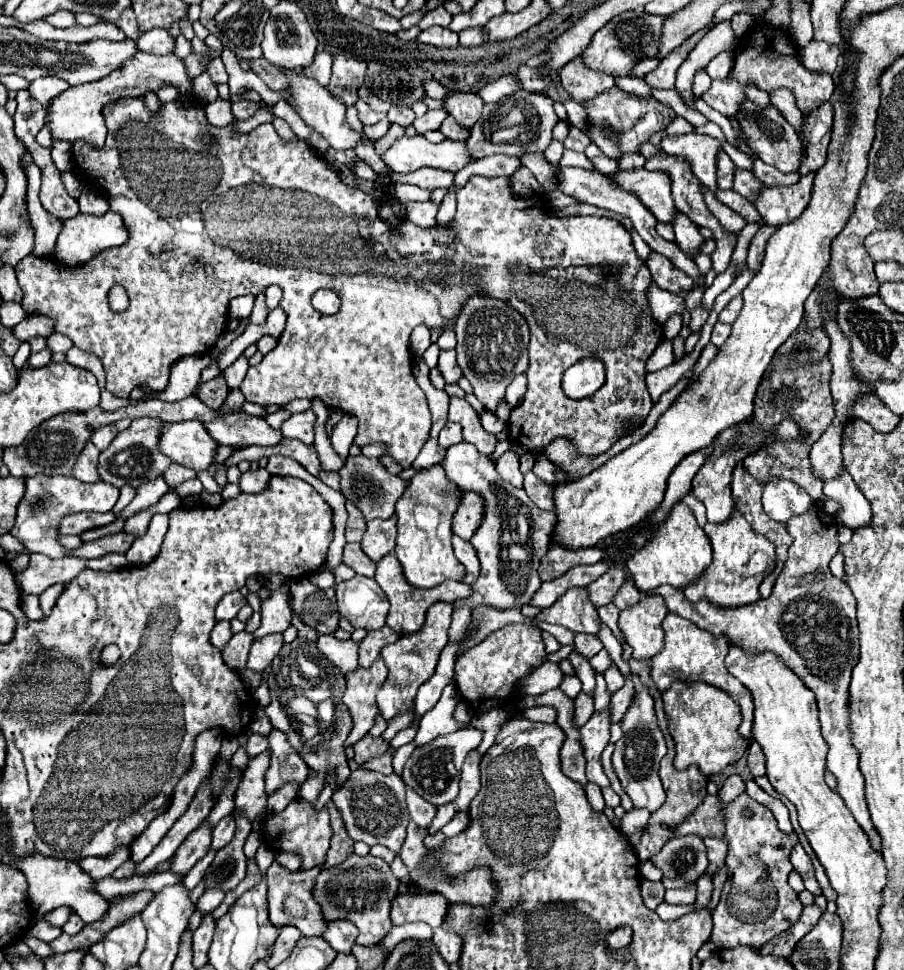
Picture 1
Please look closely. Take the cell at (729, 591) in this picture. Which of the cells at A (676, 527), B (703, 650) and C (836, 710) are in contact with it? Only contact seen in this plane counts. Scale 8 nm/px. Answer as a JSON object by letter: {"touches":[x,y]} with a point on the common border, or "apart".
{"A":{"touches":[709,563]},"B":"apart","C":{"touches":[715,605]}}

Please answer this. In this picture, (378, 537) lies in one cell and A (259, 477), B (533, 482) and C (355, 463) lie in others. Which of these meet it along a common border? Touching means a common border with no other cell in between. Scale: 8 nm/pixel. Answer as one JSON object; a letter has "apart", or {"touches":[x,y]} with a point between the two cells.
{"A":"apart","B":"apart","C":{"touches":[380,518]}}

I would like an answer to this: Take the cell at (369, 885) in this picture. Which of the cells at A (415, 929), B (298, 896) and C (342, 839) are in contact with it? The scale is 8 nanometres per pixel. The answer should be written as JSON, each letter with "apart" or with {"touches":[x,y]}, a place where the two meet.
{"A":{"touches":[386,934]},"B":{"touches":[314,898]},"C":{"touches":[337,863]}}

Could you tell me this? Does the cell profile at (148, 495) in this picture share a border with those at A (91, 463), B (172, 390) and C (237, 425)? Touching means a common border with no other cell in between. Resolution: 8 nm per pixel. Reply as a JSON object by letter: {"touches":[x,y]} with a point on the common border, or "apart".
{"A":"apart","B":"apart","C":"apart"}

